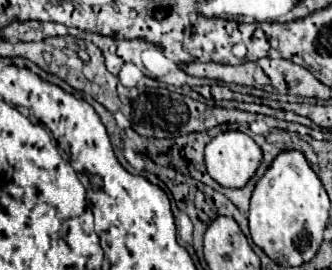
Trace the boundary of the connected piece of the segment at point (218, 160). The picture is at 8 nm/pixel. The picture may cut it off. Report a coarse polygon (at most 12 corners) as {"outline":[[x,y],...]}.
{"outline":[[242,131],[218,133],[204,149],[208,175],[238,189],[262,151]]}

